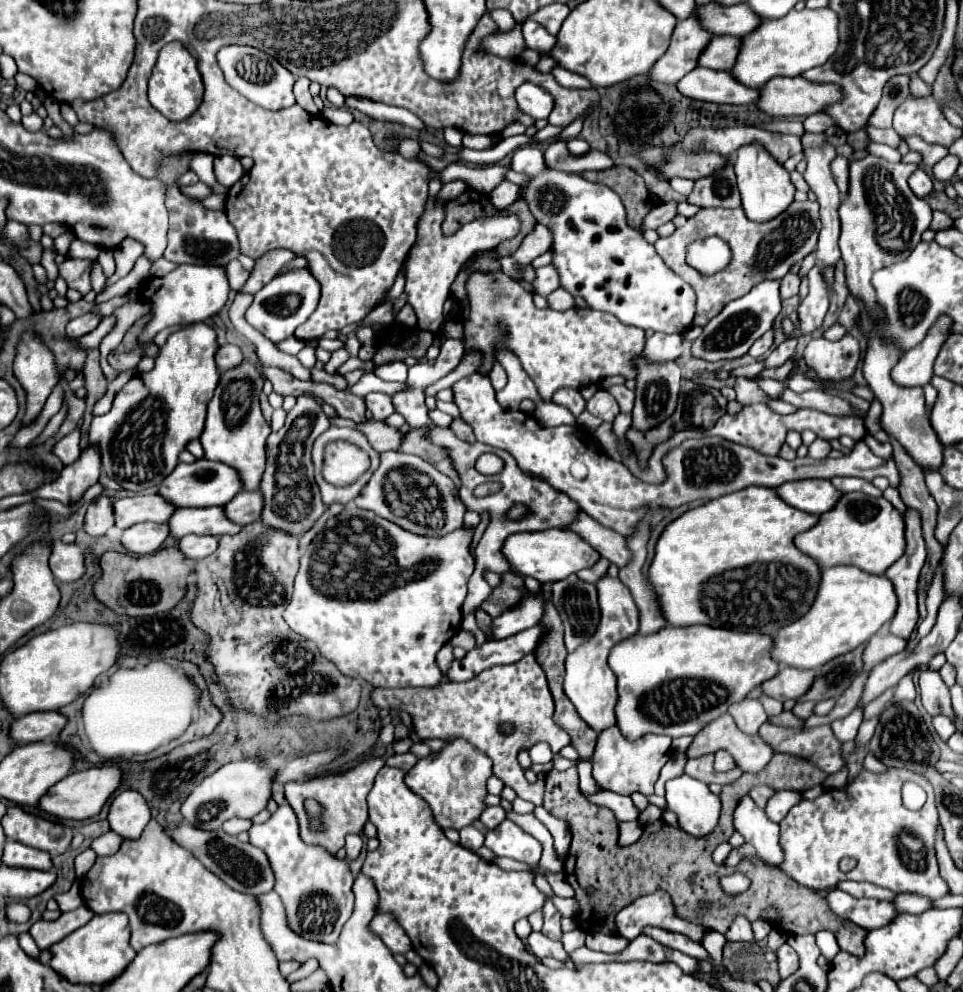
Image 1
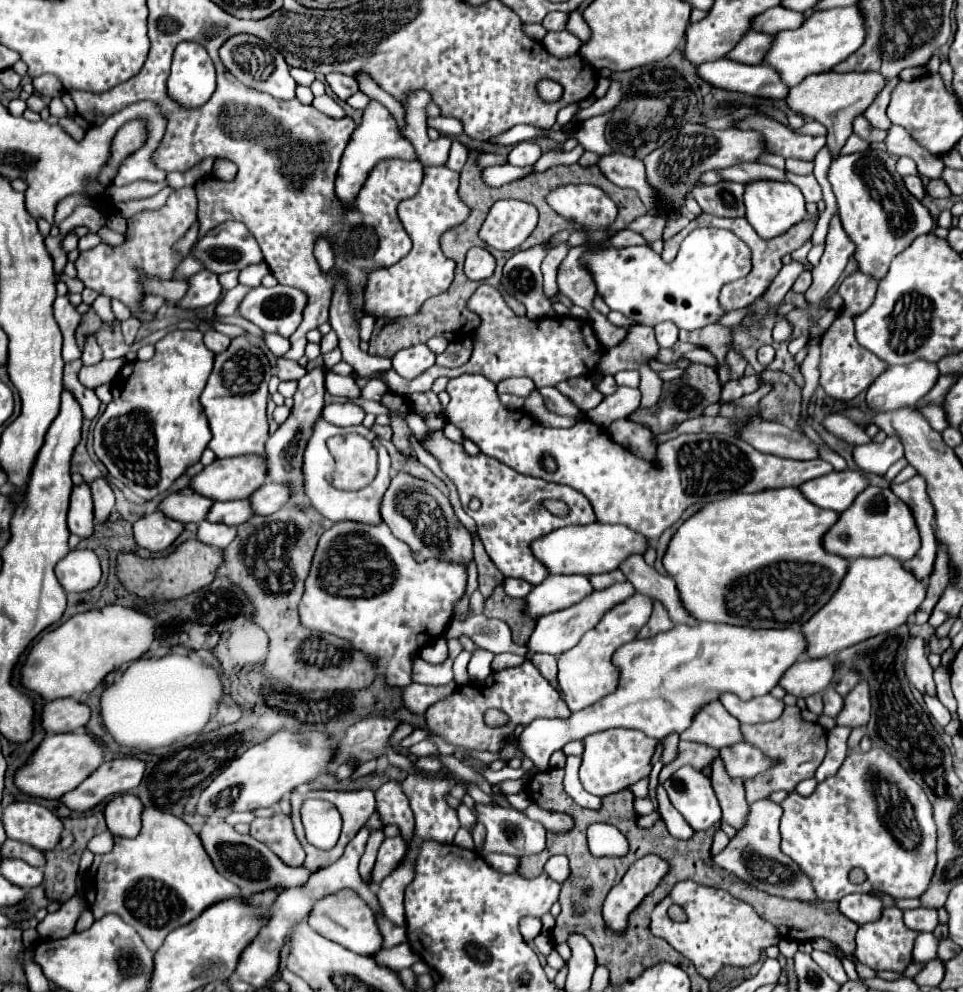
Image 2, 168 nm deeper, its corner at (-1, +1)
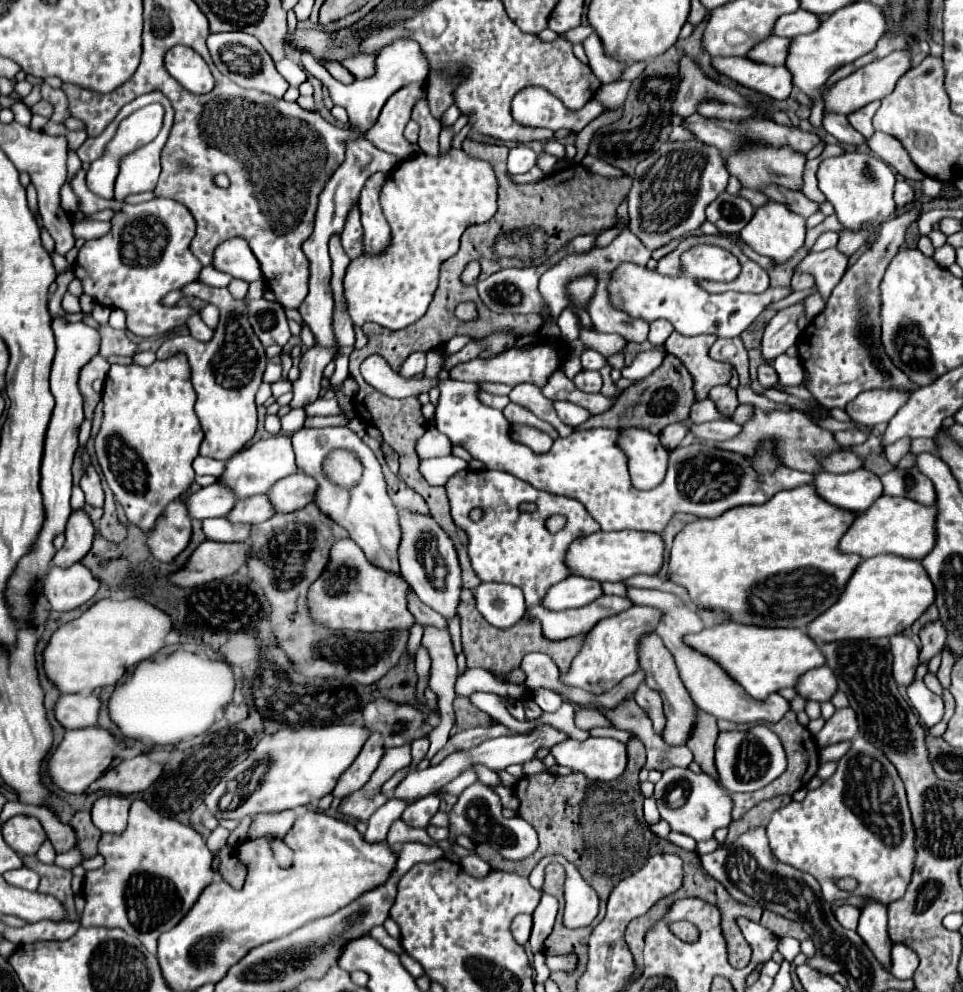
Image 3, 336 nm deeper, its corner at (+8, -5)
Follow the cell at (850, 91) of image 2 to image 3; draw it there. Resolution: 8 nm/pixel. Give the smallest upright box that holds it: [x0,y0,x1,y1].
[822,50,912,114]

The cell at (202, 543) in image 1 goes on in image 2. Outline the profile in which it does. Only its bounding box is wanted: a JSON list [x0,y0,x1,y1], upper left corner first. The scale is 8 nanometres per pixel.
[197,522,237,550]

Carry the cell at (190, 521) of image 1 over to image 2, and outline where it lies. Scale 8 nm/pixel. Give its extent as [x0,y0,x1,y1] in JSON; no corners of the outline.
[207,500,253,526]

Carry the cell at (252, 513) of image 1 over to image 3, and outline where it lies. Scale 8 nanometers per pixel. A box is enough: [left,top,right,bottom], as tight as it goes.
[268,472,318,512]

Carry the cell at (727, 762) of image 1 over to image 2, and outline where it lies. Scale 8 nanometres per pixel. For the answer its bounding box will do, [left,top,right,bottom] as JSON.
[719,742,771,778]

